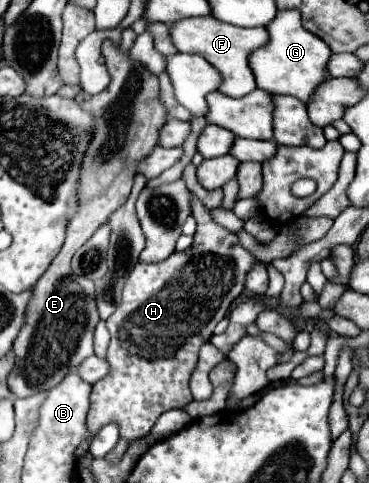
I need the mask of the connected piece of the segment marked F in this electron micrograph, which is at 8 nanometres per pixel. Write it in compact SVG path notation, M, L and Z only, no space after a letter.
M197 16L197 18L183 18L179 22L173 22L169 28L169 34L177 50L201 54L211 66L217 66L223 78L219 92L231 98L241 98L257 88L253 72L247 64L247 56L269 40L269 34L265 28L239 28L233 24L225 24L213 16Z

